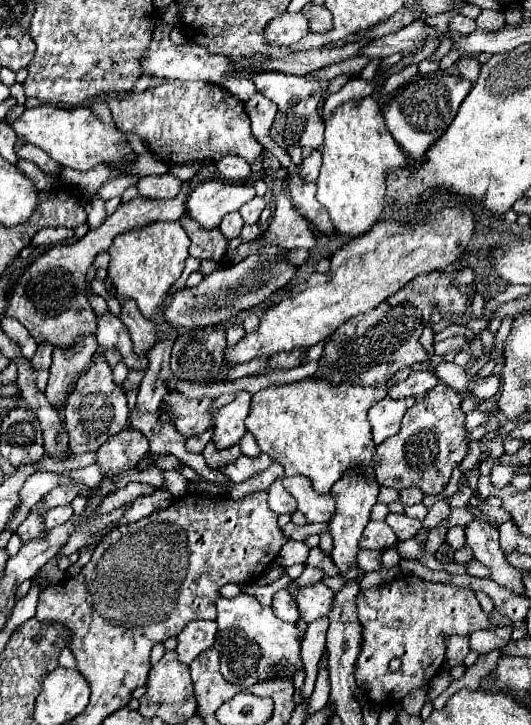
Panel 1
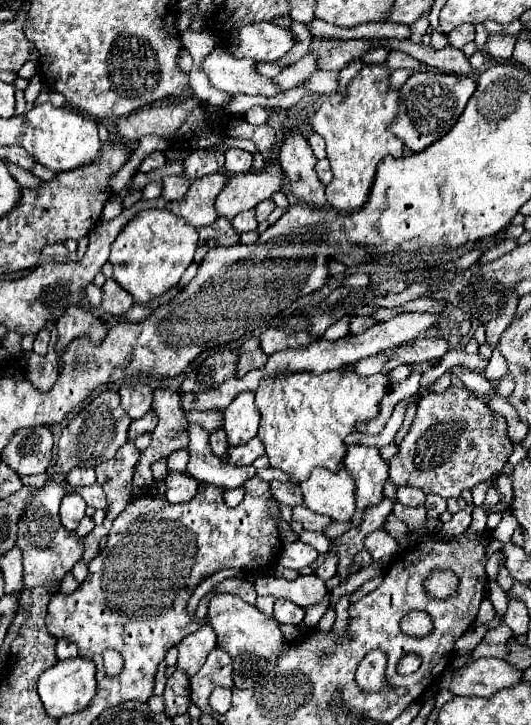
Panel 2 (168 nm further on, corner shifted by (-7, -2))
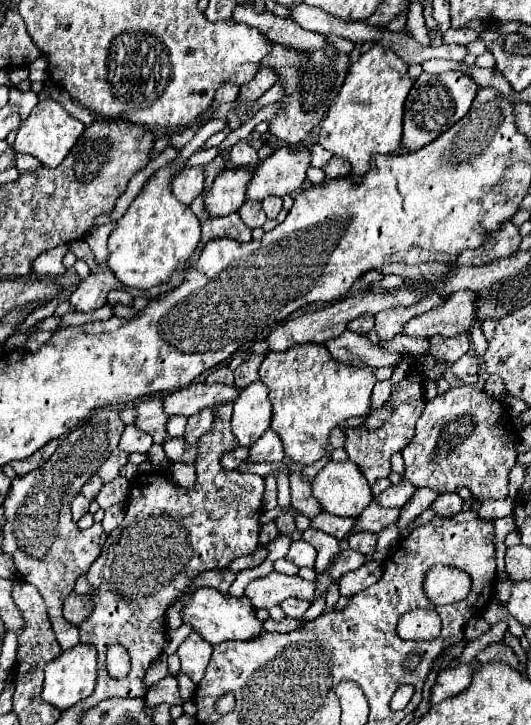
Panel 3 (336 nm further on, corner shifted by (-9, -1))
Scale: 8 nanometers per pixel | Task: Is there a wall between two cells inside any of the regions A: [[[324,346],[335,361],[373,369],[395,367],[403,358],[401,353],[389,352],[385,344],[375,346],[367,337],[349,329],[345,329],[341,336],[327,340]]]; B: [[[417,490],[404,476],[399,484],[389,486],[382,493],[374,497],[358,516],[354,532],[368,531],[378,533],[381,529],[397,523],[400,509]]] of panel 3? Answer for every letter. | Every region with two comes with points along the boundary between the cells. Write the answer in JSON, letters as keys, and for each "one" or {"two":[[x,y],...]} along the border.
{"A":"one","B":{"two":[[374,500],[386,507],[397,507],[399,509]]}}

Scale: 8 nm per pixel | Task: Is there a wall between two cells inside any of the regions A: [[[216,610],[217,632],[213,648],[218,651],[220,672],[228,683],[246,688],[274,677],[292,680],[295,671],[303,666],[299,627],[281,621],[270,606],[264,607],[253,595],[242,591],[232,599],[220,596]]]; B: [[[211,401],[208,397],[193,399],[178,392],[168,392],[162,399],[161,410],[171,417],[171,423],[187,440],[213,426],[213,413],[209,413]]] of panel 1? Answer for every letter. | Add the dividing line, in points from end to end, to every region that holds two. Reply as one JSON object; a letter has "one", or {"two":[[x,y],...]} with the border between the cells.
{"A":"one","B":"one"}

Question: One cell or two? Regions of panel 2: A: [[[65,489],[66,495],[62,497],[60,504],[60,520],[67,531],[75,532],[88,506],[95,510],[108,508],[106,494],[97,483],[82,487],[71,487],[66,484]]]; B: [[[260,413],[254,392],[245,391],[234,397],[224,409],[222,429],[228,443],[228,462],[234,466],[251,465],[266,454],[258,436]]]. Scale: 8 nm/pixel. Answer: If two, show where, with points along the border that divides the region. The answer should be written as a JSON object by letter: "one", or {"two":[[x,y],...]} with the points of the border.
{"A":{"two":[[66,494],[78,494],[88,505]]},"B":{"two":[[257,436],[252,436],[242,444],[228,446]]}}

